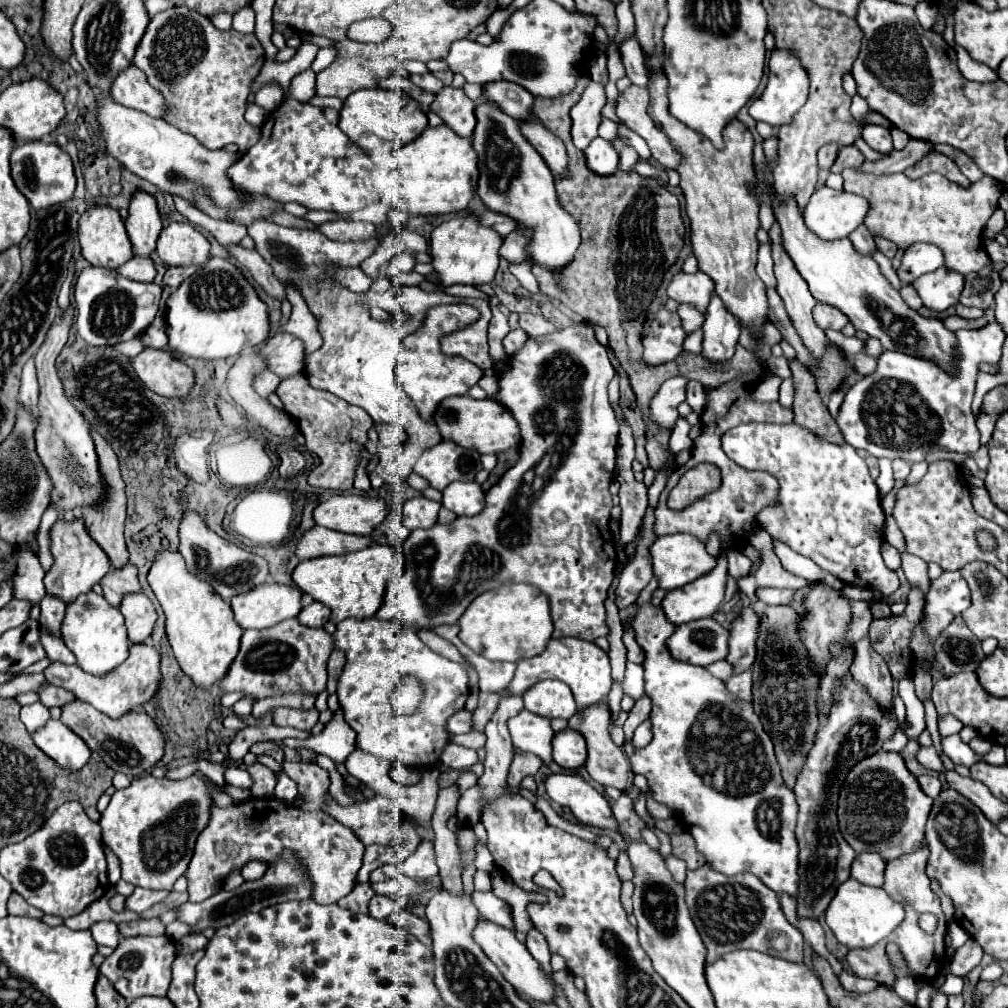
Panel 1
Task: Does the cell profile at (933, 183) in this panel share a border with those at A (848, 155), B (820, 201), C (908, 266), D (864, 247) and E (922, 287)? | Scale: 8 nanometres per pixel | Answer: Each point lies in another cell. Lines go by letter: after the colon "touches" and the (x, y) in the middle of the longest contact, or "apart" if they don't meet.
A: touches (850, 166)
B: touches (864, 198)
C: touches (934, 244)
D: touches (869, 231)
E: touches (955, 271)

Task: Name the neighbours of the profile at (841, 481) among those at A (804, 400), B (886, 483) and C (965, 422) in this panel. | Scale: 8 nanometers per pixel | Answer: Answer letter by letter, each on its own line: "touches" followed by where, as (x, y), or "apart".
A: touches (816, 435)
B: touches (877, 487)
C: touches (851, 445)

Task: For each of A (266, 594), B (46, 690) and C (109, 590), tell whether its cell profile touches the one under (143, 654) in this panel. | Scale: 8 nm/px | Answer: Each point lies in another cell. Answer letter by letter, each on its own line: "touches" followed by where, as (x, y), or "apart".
A: apart
B: touches (62, 687)
C: apart

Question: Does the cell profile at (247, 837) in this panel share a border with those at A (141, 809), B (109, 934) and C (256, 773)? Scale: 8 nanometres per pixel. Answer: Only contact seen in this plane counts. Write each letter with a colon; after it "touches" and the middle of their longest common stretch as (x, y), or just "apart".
A: touches (197, 836)
B: apart
C: touches (262, 797)

